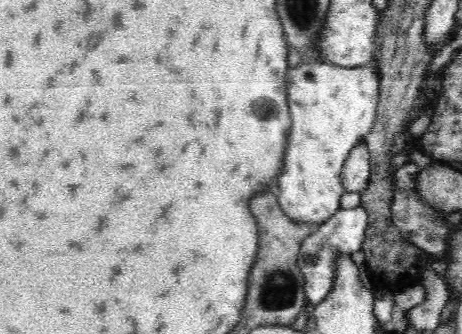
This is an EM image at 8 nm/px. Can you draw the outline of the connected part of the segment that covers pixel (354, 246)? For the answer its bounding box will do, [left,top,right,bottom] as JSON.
[297,205,367,306]

